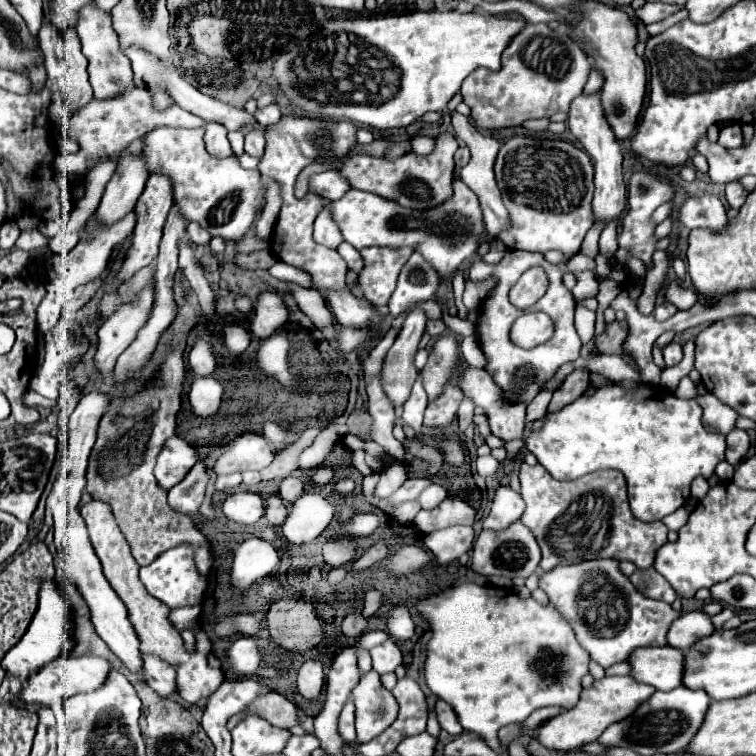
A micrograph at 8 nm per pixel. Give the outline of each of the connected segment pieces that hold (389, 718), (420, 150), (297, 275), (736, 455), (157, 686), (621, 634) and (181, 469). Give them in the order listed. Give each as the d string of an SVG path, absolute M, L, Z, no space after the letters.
M368 672L352 690L356 704L356 742L366 744L382 734L398 714L398 704L392 692L384 690L378 672Z
M416 135L411 139L412 151L421 156L430 154L434 149L435 139L426 135Z
M274 262L274 264L268 268L268 272L270 272L274 278L278 278L278 280L288 280L288 282L294 282L294 284L304 286L304 288L310 288L310 286L312 286L312 284L310 284L310 276L308 276L306 272L294 268L294 266L286 264L286 262Z
M734 428L728 436L726 436L726 442L728 442L728 448L726 448L726 462L730 462L732 466L740 464L748 450L750 450L750 438L744 430L738 430Z
M142 654L142 678L160 694L170 696L176 692L176 670L174 666L154 658L154 654Z
M588 560L572 566L556 566L550 572L540 572L540 588L548 594L550 602L566 616L576 632L578 642L602 668L626 662L636 648L666 646L666 634L674 618L680 616L670 604L646 598L644 594L636 592L632 582L618 570L616 560Z
M174 436L162 446L156 460L154 476L164 490L170 490L180 480L184 480L184 476L190 472L190 468L196 462L198 462L198 456L194 448L184 438Z

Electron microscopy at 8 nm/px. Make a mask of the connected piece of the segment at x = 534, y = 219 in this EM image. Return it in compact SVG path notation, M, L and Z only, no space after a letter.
M512 136L502 144L496 158L496 182L502 190L504 206L512 216L512 228L502 232L498 238L512 250L532 250L532 252L548 252L562 250L572 256L580 250L580 244L594 222L590 202L594 194L594 168L592 160L586 152L576 148L566 140L550 140L550 138L532 138L532 136Z

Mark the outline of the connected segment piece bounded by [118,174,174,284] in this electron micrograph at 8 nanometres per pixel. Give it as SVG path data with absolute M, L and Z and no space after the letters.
M152 174L148 178L146 188L144 188L144 192L138 198L138 204L136 204L136 228L134 228L134 234L132 234L134 236L134 244L126 252L126 258L122 262L122 270L118 272L120 284L128 282L140 268L144 268L144 266L148 266L150 262L156 260L156 256L158 256L158 244L160 244L160 238L162 238L162 228L164 228L168 210L174 204L172 196L174 196L174 188L172 188L168 176L164 176L164 174Z

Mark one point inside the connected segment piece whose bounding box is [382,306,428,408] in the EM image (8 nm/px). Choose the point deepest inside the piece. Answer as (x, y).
(398, 373)

